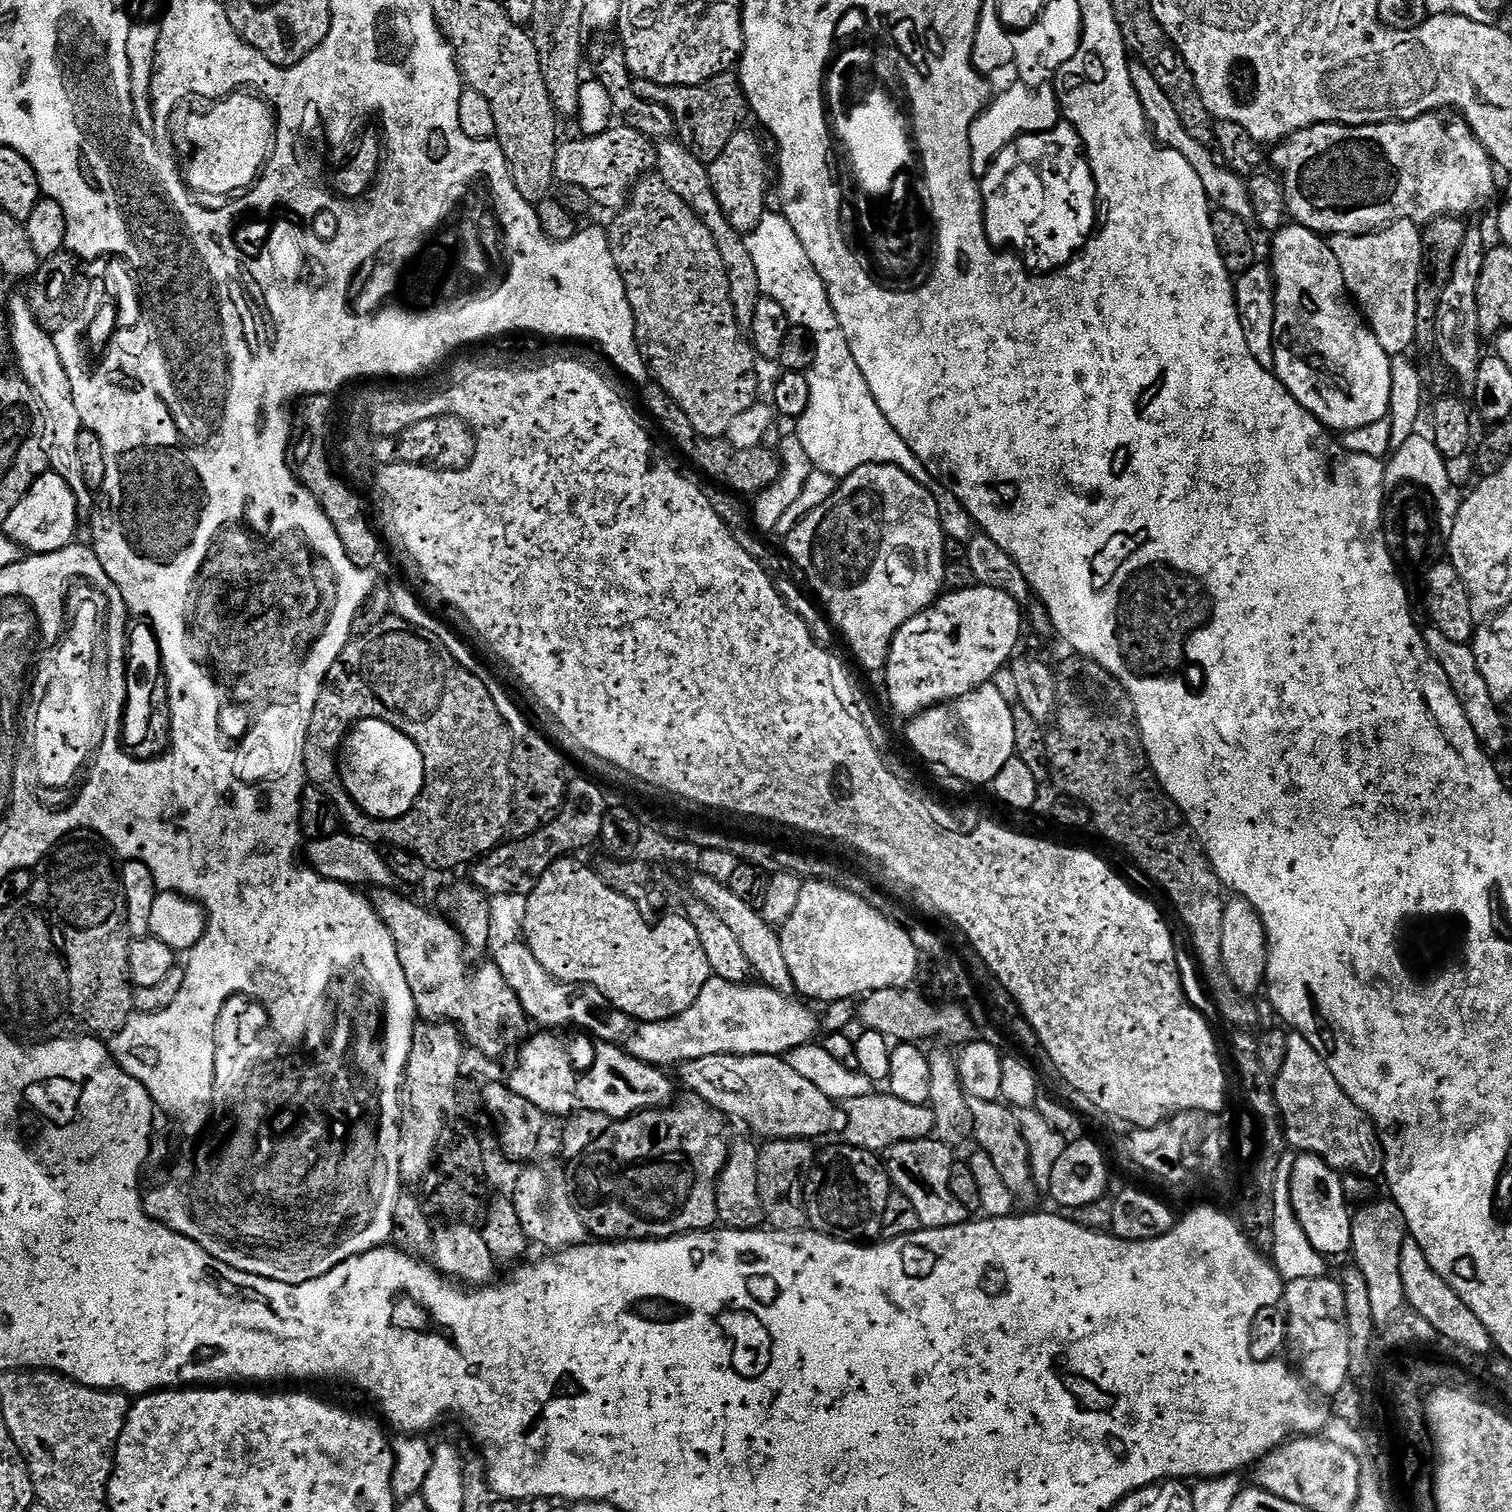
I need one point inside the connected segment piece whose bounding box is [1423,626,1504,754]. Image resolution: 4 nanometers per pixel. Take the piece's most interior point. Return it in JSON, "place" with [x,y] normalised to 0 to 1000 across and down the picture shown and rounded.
{"place":[963,435]}

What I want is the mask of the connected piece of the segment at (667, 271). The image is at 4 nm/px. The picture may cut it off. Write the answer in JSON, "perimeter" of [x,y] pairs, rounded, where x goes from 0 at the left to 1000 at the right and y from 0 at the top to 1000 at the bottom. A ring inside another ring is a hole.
{"perimeter":[[[429,115],[421,119],[415,137],[412,138],[409,143],[410,146],[406,146],[405,151],[403,150],[405,167],[406,173],[413,185],[417,205],[419,208],[421,228],[423,230],[425,237],[428,240],[431,251],[437,255],[438,259],[443,261],[443,263],[446,263],[446,266],[448,266],[448,269],[451,269],[454,276],[456,276],[459,284],[462,284],[463,288],[470,291],[481,289],[483,279],[486,275],[491,274],[491,271],[496,271],[496,269],[501,267],[500,239],[501,236],[497,227],[492,226],[491,228],[489,226],[491,218],[485,210],[485,202],[483,200],[483,187],[480,184],[480,176],[478,176],[478,168],[475,168],[475,163],[472,163],[472,157],[470,155],[470,152],[467,152],[467,149],[462,144],[462,142],[459,142],[459,139],[456,139],[456,136],[454,136],[454,134],[451,134],[451,131],[448,131],[448,128],[446,128],[446,126],[443,126],[443,123],[440,123],[440,120],[438,120],[433,115]]]}

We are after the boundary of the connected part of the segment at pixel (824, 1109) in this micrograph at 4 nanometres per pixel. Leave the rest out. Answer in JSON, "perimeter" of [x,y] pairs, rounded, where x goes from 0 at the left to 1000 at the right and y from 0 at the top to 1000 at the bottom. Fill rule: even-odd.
{"perimeter":[[[472,697],[467,700],[455,701],[449,704],[449,716],[456,720],[458,726],[467,728],[470,733],[479,736],[485,741],[490,741],[493,745],[501,751],[509,754],[533,754],[539,755],[539,751],[545,751],[553,743],[554,738],[554,728],[550,728],[538,716],[530,713],[526,708],[522,708],[521,700],[515,698],[483,698],[483,697]]]}

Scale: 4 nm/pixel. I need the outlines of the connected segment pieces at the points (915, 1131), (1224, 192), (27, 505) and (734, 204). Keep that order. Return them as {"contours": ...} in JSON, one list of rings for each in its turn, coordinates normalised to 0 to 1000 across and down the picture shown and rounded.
{"contours":[[[[577,724],[573,726],[562,726],[558,728],[557,735],[561,737],[558,743],[558,753],[562,758],[572,759],[574,762],[587,763],[594,755],[602,755],[616,752],[618,749],[618,737],[616,732],[604,729],[597,729],[589,724]]],[[[749,41],[747,42],[746,46],[747,46],[747,54],[750,54],[753,67],[755,67],[755,73],[758,75],[759,84],[762,85],[764,93],[771,98],[779,99],[779,102],[782,102],[782,104],[784,104],[784,107],[787,107],[787,110],[790,110],[790,115],[792,115],[792,118],[795,120],[795,126],[798,126],[800,133],[804,138],[813,139],[813,142],[819,142],[819,144],[827,146],[829,145],[828,134],[825,121],[813,111],[808,110],[797,93],[790,93],[787,91],[787,89],[784,89],[784,83],[782,83],[782,81],[779,78],[779,73],[776,73],[776,67],[774,67],[774,65],[771,65],[769,57],[766,57],[766,54],[763,52],[763,49],[758,42]]],[[[32,311],[23,317],[18,328],[13,329],[12,335],[9,335],[1,351],[14,363],[26,366],[41,364],[44,360],[48,359],[51,356],[50,347],[52,347],[52,339],[49,327],[38,313]]],[[[493,85],[487,85],[476,104],[469,109],[468,114],[473,131],[483,149],[485,149],[492,156],[500,151],[508,139],[507,136],[508,111],[505,99],[501,90]]]]}

